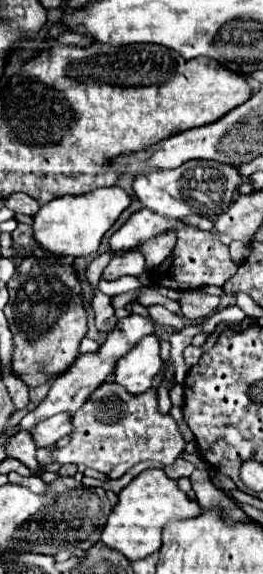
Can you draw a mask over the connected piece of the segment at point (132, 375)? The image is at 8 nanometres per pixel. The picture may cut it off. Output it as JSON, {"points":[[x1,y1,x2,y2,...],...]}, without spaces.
{"points":[[150,334,120,358,114,370,114,382,134,396,144,394,152,386,160,366,160,342,154,334]]}

